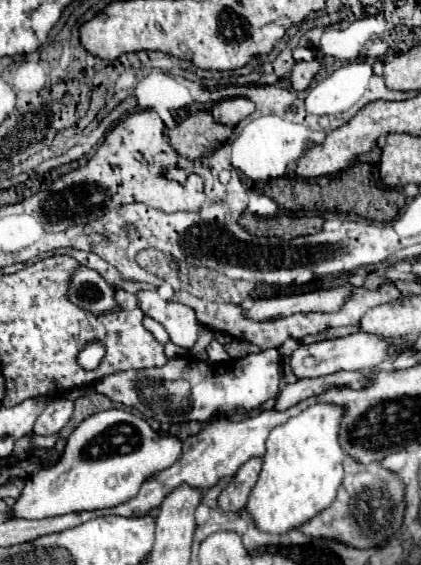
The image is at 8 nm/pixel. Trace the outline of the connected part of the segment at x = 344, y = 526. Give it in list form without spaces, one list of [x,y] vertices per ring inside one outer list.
[[[347,456],[343,460],[345,480],[333,500],[333,504],[301,524],[299,530],[313,538],[337,538],[353,548],[373,548],[387,542],[403,522],[403,484],[401,480],[385,470],[379,462],[361,464]]]

